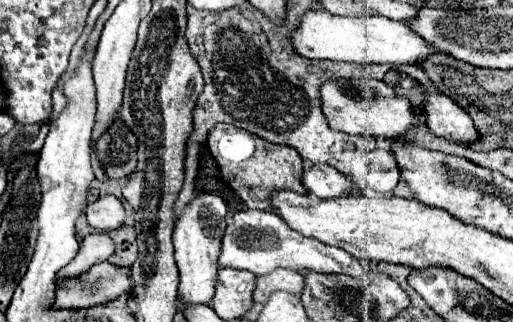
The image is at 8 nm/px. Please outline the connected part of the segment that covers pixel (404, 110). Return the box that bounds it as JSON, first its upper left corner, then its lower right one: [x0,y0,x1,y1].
[322,80,418,138]

